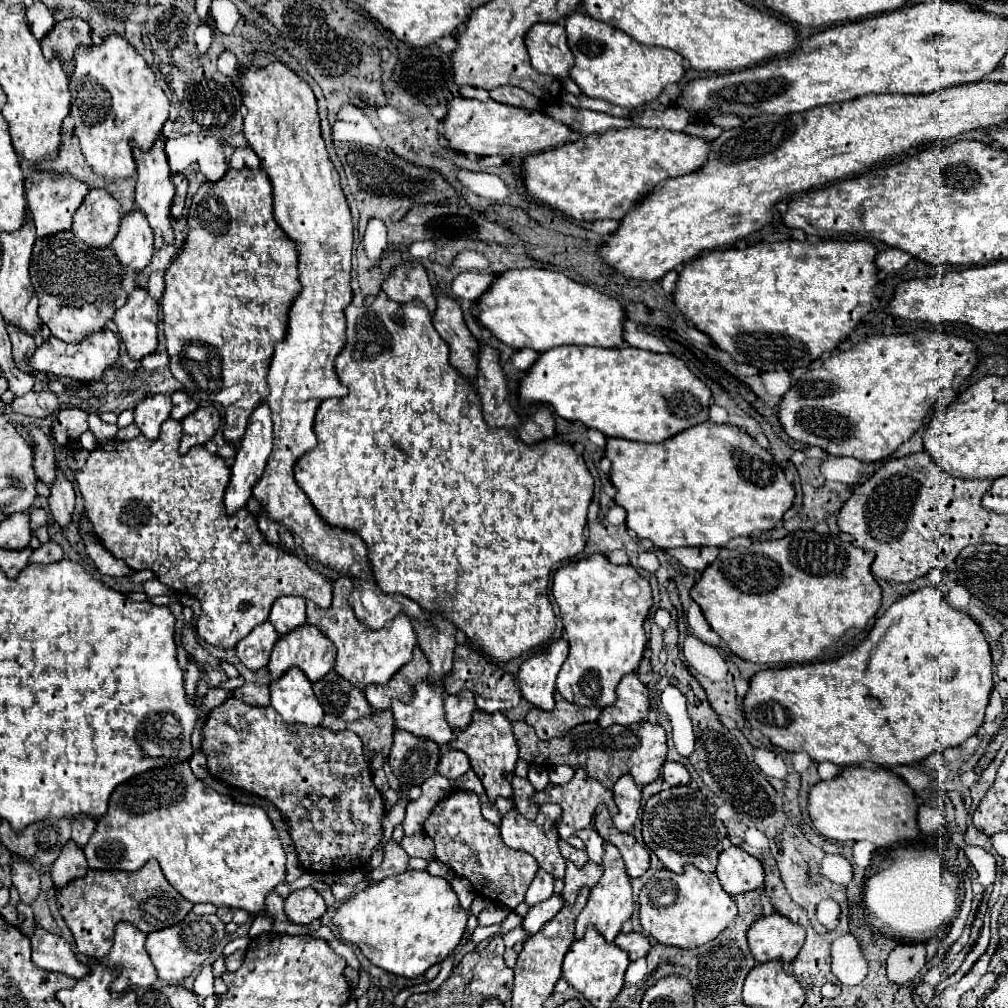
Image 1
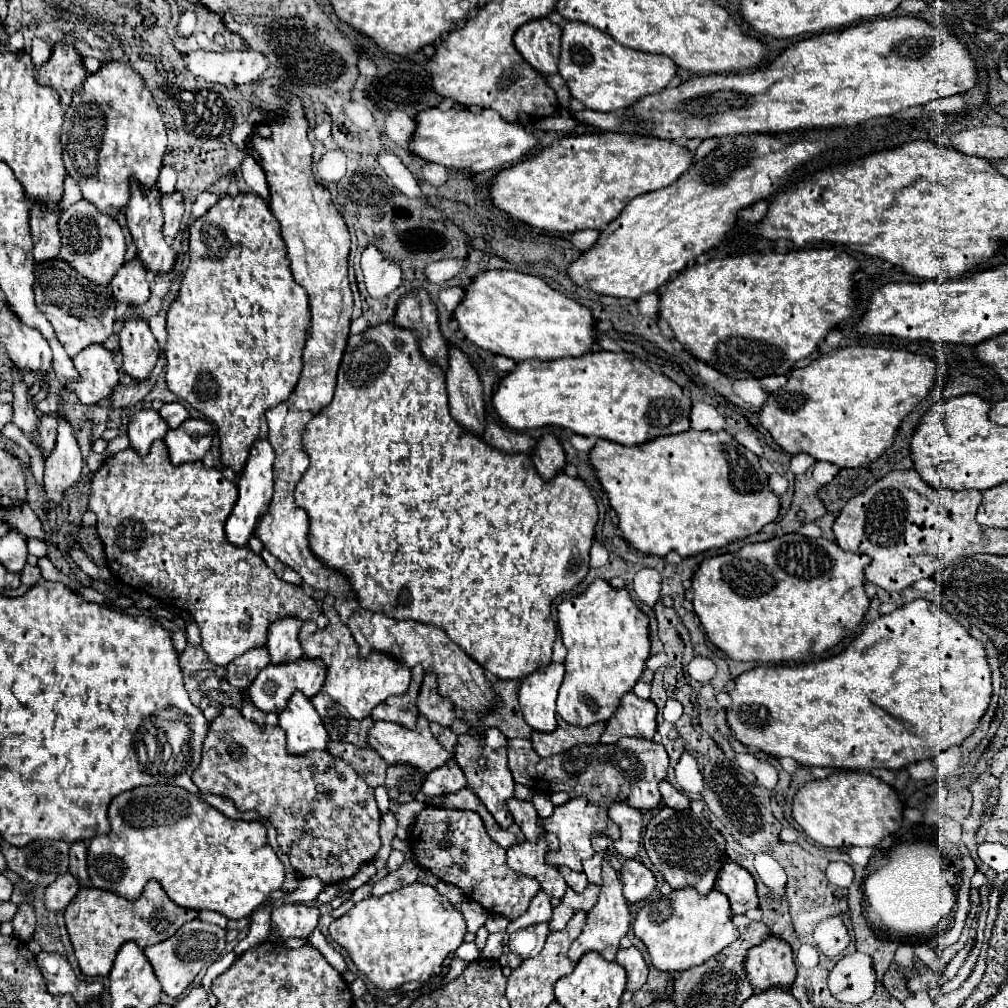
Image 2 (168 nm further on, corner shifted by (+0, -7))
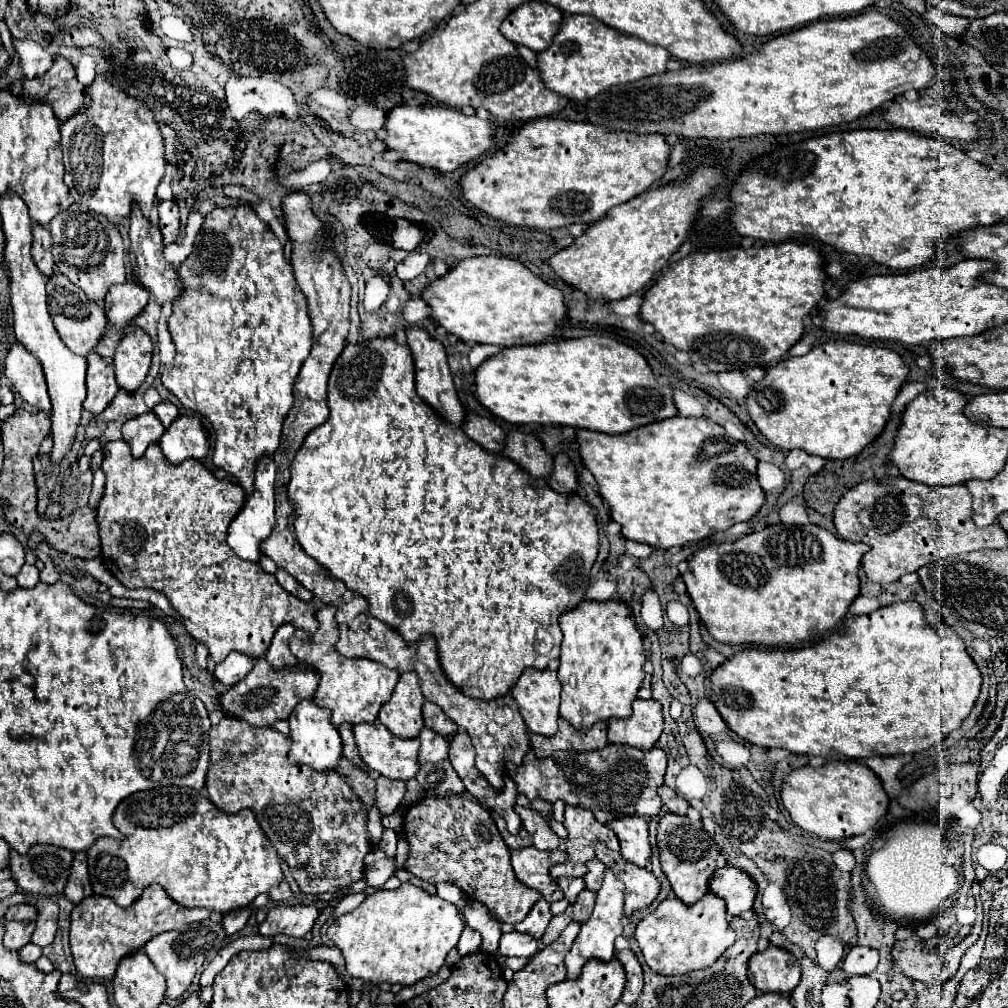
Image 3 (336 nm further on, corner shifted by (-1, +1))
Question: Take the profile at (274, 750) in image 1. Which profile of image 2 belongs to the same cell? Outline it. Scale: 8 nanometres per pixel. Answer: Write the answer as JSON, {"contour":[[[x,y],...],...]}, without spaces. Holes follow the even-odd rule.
{"contour":[[[224,707],[216,721],[210,723],[210,731],[202,747],[202,765],[194,771],[192,781],[202,793],[212,793],[230,799],[238,811],[258,811],[278,831],[278,845],[288,855],[290,865],[300,877],[318,877],[322,883],[340,883],[352,879],[358,869],[372,861],[380,849],[380,811],[374,799],[374,789],[346,765],[346,761],[326,753],[310,753],[310,757],[290,757],[286,753],[286,735],[280,727],[258,727],[246,721],[234,707]]]}

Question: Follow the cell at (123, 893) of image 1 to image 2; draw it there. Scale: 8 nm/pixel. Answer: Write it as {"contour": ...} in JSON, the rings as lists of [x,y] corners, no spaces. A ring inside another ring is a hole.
{"contour":[[[150,881],[136,901],[126,901],[124,897],[94,887],[80,889],[74,901],[66,907],[64,919],[82,975],[106,977],[112,969],[118,949],[126,941],[134,941],[140,949],[162,943],[172,937],[184,923],[198,919],[198,911],[174,905],[166,897],[164,889],[156,881]]]}

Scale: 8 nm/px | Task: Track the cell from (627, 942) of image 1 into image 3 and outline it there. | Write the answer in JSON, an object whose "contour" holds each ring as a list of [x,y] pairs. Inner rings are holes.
{"contour":[[[631,949],[619,951],[617,959],[621,961],[621,965],[625,967],[625,973],[627,973],[627,985],[625,985],[621,1001],[631,1005],[641,995],[641,989],[643,989],[643,969],[641,969],[641,963],[639,963],[639,959],[635,957],[635,953]]]}

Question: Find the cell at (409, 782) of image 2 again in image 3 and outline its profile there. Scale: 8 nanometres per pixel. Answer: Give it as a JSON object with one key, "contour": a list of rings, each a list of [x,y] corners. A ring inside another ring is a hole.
{"contour":[[[377,777],[377,799],[375,805],[383,815],[395,813],[407,793],[405,781],[387,781],[387,777]]]}

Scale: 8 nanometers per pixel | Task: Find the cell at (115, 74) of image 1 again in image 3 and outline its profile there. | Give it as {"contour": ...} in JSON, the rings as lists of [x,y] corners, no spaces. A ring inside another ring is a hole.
{"contour":[[[97,75],[95,81],[87,87],[85,95],[91,99],[89,107],[83,107],[75,117],[69,117],[61,123],[61,151],[63,151],[63,163],[65,163],[65,183],[69,185],[69,191],[73,199],[81,205],[85,205],[91,211],[99,211],[107,215],[111,223],[121,223],[131,213],[131,203],[139,203],[143,215],[151,217],[151,207],[155,199],[155,189],[165,173],[165,141],[159,133],[159,123],[155,121],[155,115],[147,105],[115,85],[111,85],[103,75]]]}

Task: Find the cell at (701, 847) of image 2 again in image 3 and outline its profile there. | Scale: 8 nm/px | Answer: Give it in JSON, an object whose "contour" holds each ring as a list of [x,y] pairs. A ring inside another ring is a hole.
{"contour":[[[665,813],[657,827],[657,847],[661,871],[667,875],[675,895],[687,905],[697,903],[707,893],[709,879],[717,869],[717,857],[721,851],[715,839],[703,827],[695,827],[695,823],[691,823],[689,817]]]}

